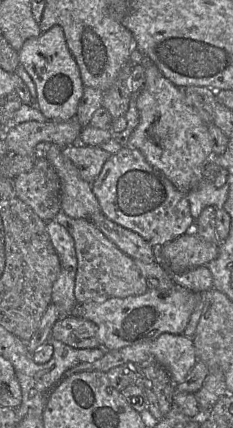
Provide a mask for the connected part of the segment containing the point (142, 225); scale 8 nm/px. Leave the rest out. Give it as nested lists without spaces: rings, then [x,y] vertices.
[[[123,147],[112,155],[91,184],[91,189],[106,218],[137,233],[152,247],[165,245],[194,229],[195,220],[190,213],[187,194],[179,191],[159,170],[153,168],[137,149]]]

